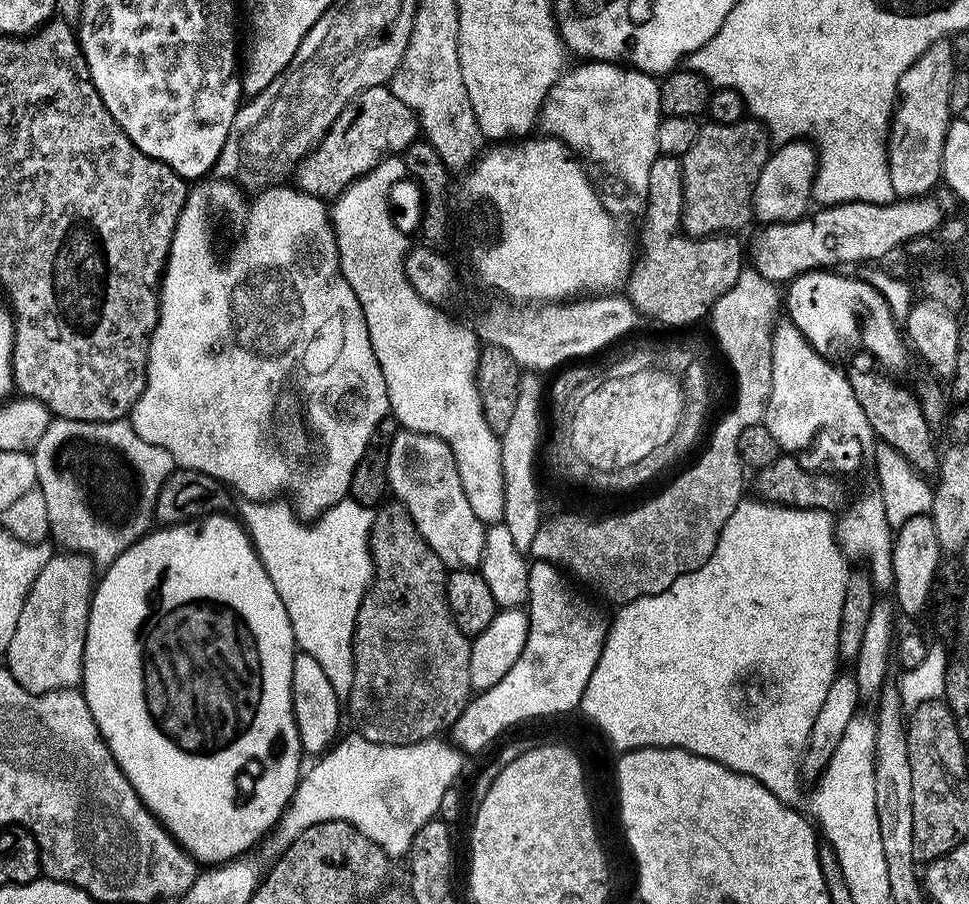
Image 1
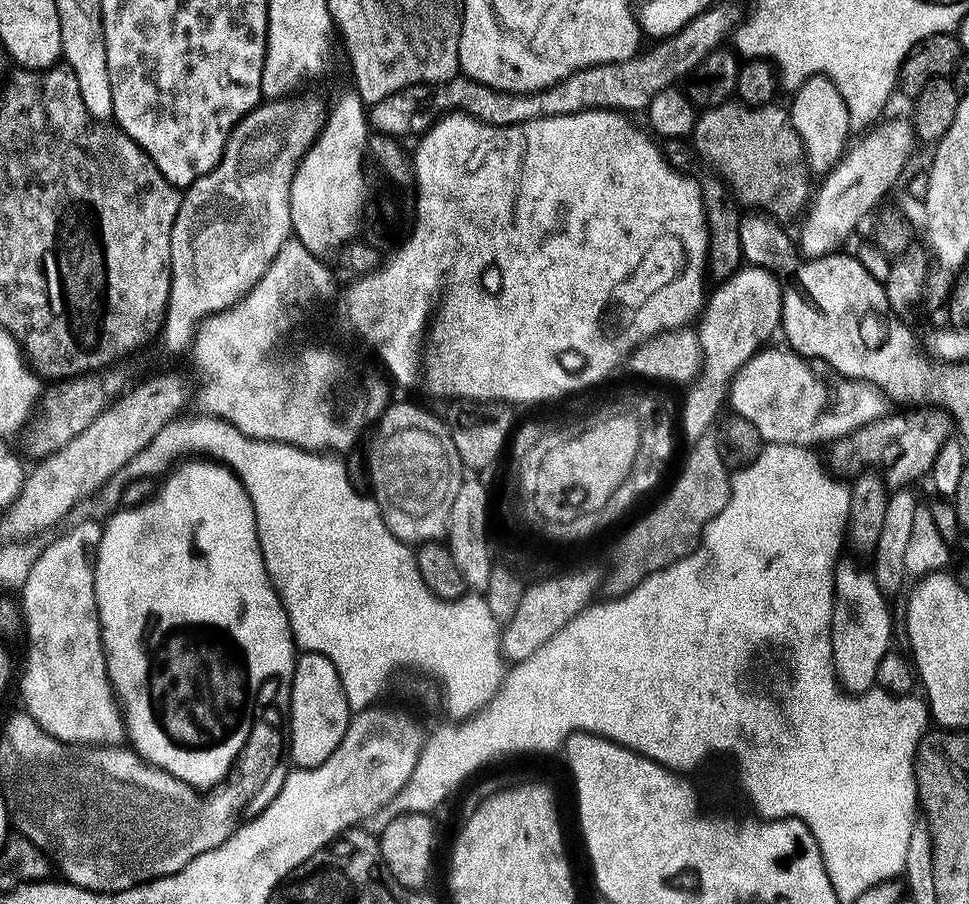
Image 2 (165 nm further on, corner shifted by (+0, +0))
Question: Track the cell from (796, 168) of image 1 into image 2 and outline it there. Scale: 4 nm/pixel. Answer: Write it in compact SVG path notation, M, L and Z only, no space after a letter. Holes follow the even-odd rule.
M812 76L795 93L790 103L792 125L804 147L804 157L808 159L808 170L813 177L823 178L832 171L832 167L844 157L849 147L848 132L853 131L852 119L838 86L825 76Z

